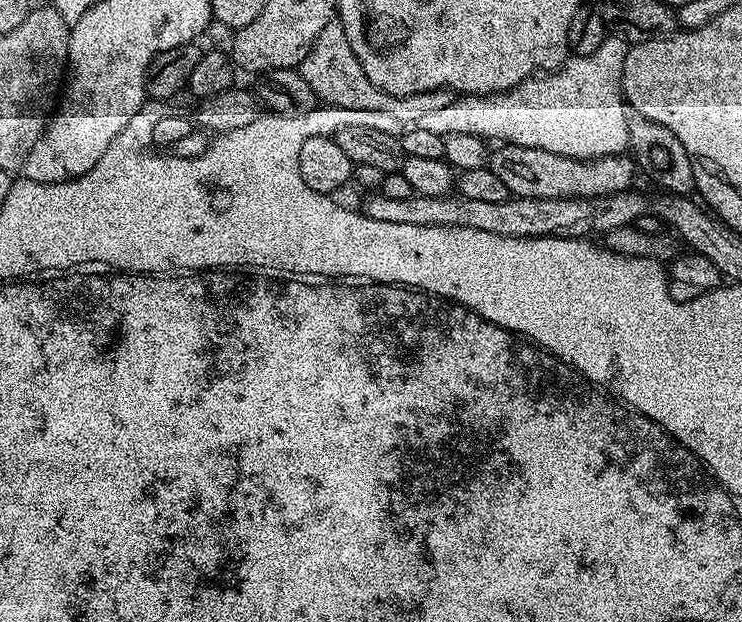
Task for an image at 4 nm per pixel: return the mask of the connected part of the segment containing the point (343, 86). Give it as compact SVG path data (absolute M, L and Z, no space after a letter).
M332 19L318 34L314 46L306 54L299 69L302 78L314 90L317 101L324 106L338 106L346 110L383 110L400 120L401 125L416 126L422 118L426 118L431 112L435 112L454 102L457 93L450 88L439 88L438 90L426 90L409 96L395 96L386 94L370 78L366 78L366 70L362 70L362 62L358 62L358 54L350 46L346 38L346 30L340 25L339 19Z

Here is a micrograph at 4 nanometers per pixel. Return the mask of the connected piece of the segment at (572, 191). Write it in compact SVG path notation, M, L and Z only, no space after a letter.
M501 143L488 153L487 167L506 185L506 190L516 198L590 198L626 192L633 187L632 179L638 176L633 157L628 154L609 156L585 162L571 160L562 154L550 154L550 150L538 150L534 146Z

